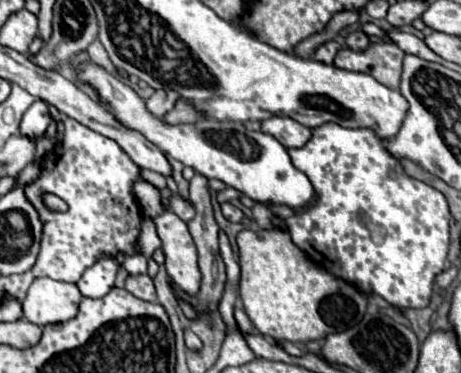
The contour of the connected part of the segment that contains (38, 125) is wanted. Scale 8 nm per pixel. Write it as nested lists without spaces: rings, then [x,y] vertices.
[[[38,99],[24,113],[24,119],[22,119],[22,125],[20,125],[20,133],[38,139],[38,137],[44,135],[44,131],[46,131],[46,127],[50,123],[52,123],[52,117],[48,113],[48,105]]]

